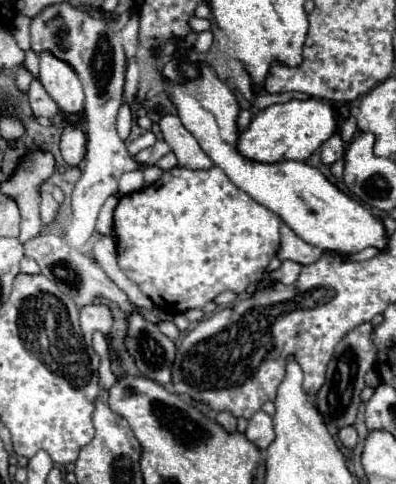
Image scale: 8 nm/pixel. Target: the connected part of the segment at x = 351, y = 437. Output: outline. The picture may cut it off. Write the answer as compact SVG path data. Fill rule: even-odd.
M348 426L348 428L342 428L340 432L338 432L338 438L340 438L340 442L346 446L346 448L354 448L356 446L356 442L358 442L358 434L356 434L356 430L352 428L352 426Z

